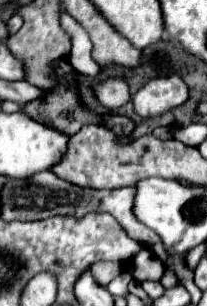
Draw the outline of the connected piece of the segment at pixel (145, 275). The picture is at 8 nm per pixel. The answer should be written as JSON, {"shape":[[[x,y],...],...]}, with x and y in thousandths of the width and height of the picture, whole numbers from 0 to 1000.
{"shape":[[[725,820],[657,827],[657,840],[638,840],[638,853],[618,859],[618,892],[667,918],[705,918],[705,912],[763,918],[783,905],[783,886],[792,866]]]}

